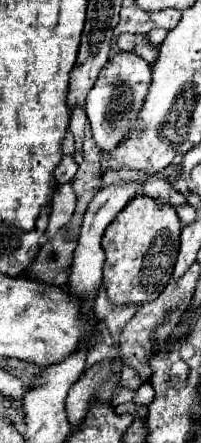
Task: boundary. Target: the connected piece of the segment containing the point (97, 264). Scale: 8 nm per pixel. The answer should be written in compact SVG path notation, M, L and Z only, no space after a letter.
M119 182L115 186L101 188L95 194L95 198L91 200L91 204L87 206L87 212L85 212L85 218L83 218L83 226L81 226L81 232L79 232L79 246L75 248L73 264L71 264L71 276L69 276L71 294L77 294L83 300L83 308L85 310L91 310L91 296L101 286L103 262L105 262L105 254L103 254L103 248L101 248L101 236L103 236L105 228L109 226L109 222L131 200L131 196L137 196L137 186L139 186L137 182Z

